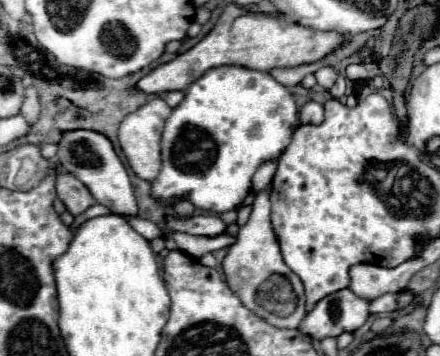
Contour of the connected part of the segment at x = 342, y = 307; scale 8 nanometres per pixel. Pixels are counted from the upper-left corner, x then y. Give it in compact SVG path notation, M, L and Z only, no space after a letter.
M338 290L326 298L322 298L322 302L318 302L318 306L306 314L304 318L304 328L300 326L300 330L304 334L308 334L310 338L326 338L326 336L340 336L344 330L358 330L368 318L370 314L392 314L398 310L398 294L384 294L382 298L376 298L374 302L366 302L364 298L354 296L352 290Z

